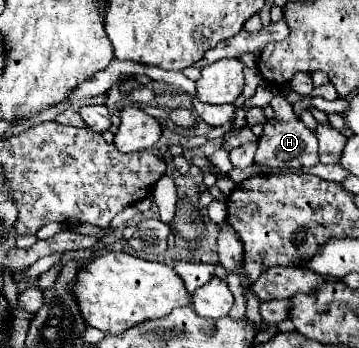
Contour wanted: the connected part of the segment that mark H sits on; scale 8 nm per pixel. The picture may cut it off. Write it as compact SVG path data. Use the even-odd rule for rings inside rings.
M276 95L270 101L270 107L274 109L274 117L266 119L264 123L264 131L260 135L258 141L258 151L256 151L256 163L262 165L270 165L270 167L314 167L320 163L318 157L318 139L314 135L314 131L310 131L302 119L298 119L292 111L292 105Z

